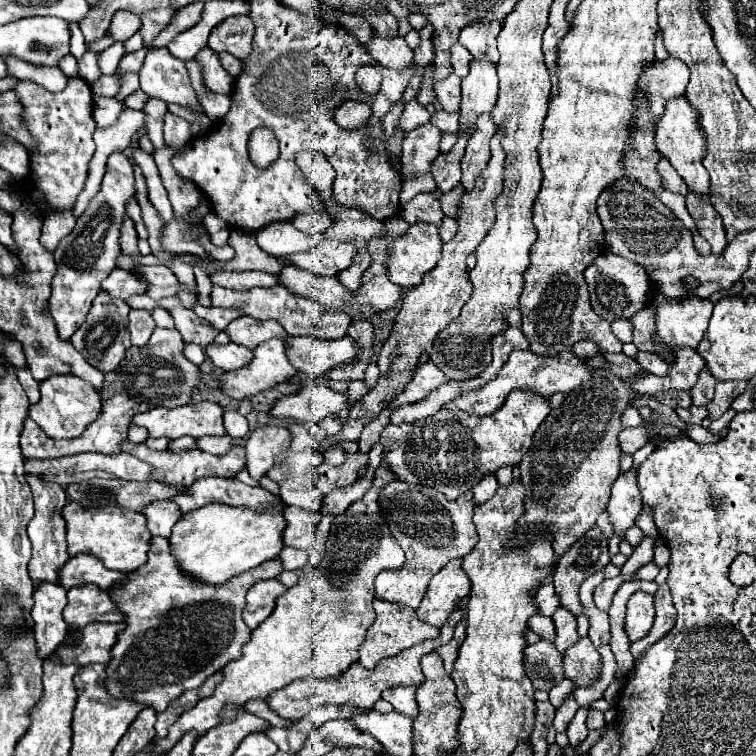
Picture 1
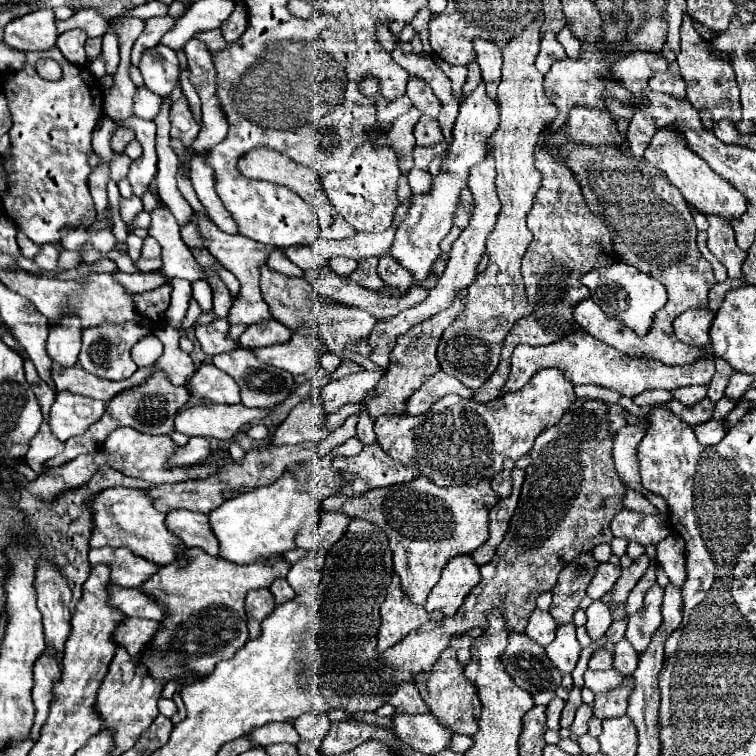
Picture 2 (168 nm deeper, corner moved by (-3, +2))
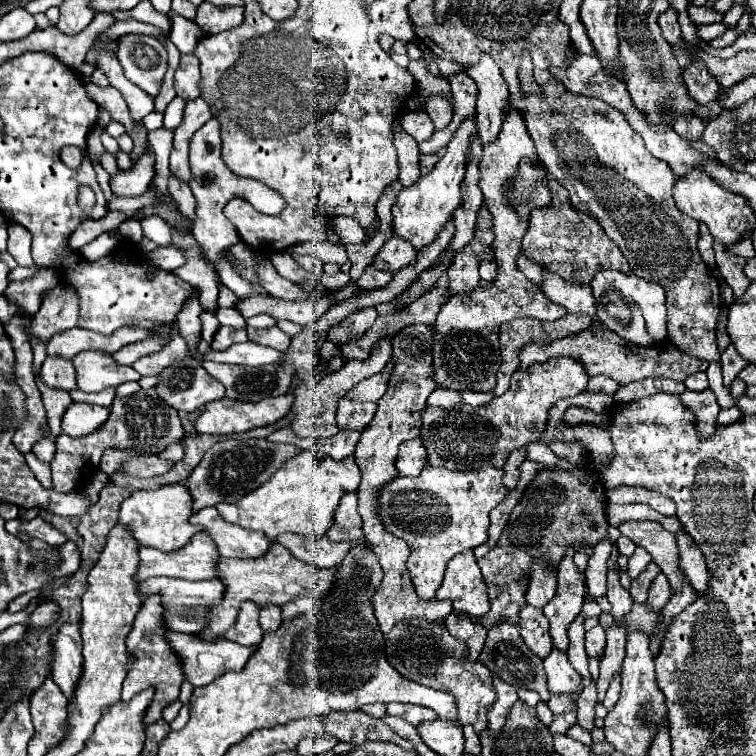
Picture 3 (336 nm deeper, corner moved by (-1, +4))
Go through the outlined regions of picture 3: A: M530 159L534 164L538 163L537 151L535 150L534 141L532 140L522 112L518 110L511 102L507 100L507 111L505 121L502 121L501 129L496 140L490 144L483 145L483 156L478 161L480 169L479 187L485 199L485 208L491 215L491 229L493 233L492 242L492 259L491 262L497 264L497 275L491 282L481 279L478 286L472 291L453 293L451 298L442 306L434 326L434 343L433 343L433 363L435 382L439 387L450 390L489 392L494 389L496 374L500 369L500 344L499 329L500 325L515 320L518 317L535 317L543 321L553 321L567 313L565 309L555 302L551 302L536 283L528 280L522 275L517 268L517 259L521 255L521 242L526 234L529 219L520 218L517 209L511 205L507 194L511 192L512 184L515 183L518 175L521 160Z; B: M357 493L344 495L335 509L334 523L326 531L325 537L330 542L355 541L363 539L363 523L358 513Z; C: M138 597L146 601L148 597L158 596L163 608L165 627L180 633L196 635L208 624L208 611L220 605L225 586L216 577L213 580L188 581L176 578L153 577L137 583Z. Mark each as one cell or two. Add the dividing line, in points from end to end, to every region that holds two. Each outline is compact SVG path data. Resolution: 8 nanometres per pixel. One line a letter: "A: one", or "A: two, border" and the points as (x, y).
A: one
B: one
C: one

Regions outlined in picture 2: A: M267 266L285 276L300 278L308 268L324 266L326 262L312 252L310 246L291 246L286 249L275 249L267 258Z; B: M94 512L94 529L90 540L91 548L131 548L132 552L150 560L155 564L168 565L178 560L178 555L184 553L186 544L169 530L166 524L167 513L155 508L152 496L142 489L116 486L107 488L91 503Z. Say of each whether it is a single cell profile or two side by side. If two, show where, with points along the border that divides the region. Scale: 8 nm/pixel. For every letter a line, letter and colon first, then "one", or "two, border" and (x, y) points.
A: two, border (283, 249), (282, 251), (303, 271)
B: one

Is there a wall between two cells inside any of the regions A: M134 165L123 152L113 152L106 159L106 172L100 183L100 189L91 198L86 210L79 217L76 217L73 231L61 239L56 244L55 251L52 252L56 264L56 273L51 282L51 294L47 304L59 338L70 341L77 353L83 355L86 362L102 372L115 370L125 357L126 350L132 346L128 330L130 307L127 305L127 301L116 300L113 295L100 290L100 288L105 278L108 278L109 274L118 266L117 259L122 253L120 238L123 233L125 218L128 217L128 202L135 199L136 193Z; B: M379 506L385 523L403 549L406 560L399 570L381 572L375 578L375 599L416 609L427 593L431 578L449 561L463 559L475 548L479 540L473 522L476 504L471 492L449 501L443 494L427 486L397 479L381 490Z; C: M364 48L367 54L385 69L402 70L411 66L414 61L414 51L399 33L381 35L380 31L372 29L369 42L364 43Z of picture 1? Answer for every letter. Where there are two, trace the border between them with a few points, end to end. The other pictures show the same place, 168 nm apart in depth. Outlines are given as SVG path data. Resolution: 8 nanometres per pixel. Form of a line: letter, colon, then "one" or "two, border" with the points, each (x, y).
A: two, border (100, 290), (92, 299), (88, 312), (81, 324), (70, 336), (70, 340)
B: one
C: one

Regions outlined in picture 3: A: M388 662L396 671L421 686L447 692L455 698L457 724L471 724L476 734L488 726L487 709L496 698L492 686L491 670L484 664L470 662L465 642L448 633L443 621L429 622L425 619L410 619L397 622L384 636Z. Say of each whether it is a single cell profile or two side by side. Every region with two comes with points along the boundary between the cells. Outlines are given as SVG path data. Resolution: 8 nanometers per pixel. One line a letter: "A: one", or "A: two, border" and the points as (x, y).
A: one

